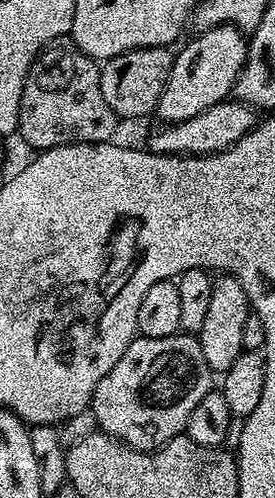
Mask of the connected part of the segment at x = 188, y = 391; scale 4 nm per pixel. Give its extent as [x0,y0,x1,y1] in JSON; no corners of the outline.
[91,332,215,452]

